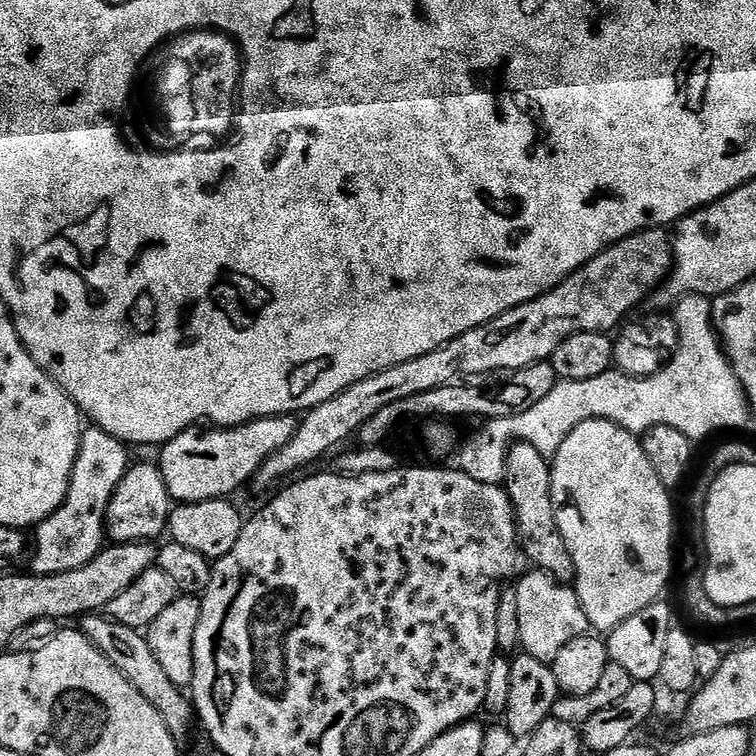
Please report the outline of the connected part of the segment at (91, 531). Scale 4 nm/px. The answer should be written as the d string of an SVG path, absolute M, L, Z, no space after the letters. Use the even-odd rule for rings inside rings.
M92 426L85 431L72 471L66 502L62 502L62 506L54 510L50 518L35 525L36 540L34 536L34 543L30 548L31 575L53 576L66 570L78 570L89 564L100 553L100 549L105 547L106 514L118 482L122 482L122 478L128 473L128 452L129 445L106 434L101 428Z

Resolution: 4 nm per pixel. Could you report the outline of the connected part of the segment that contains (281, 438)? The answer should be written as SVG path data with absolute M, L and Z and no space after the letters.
M267 416L265 420L252 420L249 424L239 424L235 428L223 426L209 427L209 432L200 432L199 427L187 428L182 434L178 434L167 444L159 449L160 460L158 467L162 478L166 482L166 490L172 495L173 501L182 504L194 502L206 502L207 500L222 500L231 497L231 492L236 492L244 483L255 477L256 471L274 455L290 438L294 438L298 420L291 416Z

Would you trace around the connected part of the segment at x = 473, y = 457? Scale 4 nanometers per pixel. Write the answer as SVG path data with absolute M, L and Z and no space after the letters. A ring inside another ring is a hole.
M688 294L679 297L675 304L679 340L672 360L660 372L650 377L634 377L613 370L583 382L557 379L554 390L532 409L514 414L514 418L487 421L477 436L465 442L460 452L459 471L470 474L477 482L503 485L508 479L510 442L529 444L538 454L551 458L558 454L572 431L587 420L609 420L633 434L649 432L654 426L674 426L674 430L682 430L694 442L723 428L742 427L750 415L748 398L716 335L712 300Z

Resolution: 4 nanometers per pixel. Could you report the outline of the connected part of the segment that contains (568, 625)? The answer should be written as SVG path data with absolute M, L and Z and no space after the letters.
M525 571L514 584L518 598L519 647L529 656L551 662L558 658L566 642L574 642L574 638L585 635L590 625L575 587L558 583L548 572L531 571Z

